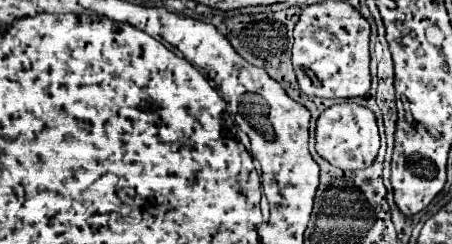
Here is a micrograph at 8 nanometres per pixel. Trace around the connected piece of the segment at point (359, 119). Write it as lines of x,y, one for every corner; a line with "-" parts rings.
338,103
328,107
316,123
316,151
320,157
324,157
328,163
332,163
338,169
344,171
358,171
366,169
374,163
380,149
380,135
376,117
370,109
358,105
358,103

